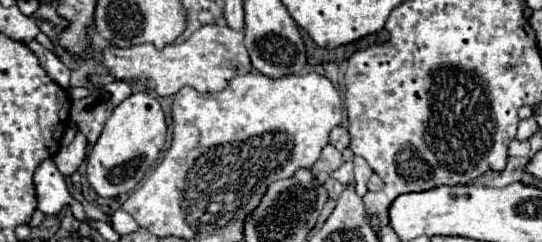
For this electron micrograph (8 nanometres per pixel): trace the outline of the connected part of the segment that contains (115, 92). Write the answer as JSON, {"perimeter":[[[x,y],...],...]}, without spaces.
{"perimeter":[[[125,81],[107,83],[101,89],[93,89],[91,95],[71,101],[71,117],[77,121],[79,129],[85,133],[91,145],[99,139],[105,121],[111,117],[113,109],[131,95],[131,87]]]}

